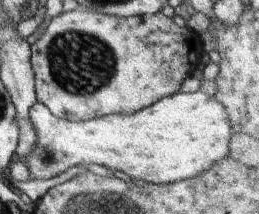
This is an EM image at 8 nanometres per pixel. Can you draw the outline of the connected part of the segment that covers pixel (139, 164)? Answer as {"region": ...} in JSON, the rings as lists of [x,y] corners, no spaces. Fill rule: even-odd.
{"region":[[[201,90],[173,93],[134,113],[109,114],[84,121],[58,119],[43,103],[36,102],[28,110],[28,117],[36,134],[36,143],[22,161],[35,180],[49,180],[72,166],[101,164],[111,171],[125,172],[127,176],[143,180],[144,183],[185,181],[185,178],[201,174],[217,160],[228,156],[229,137],[233,132],[225,109],[215,97],[207,96]]]}

